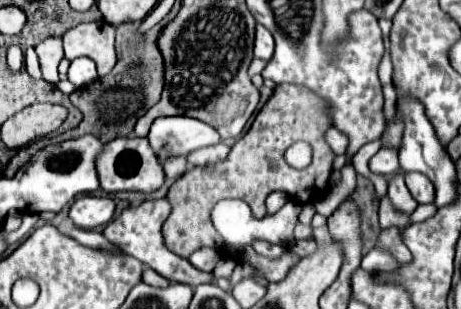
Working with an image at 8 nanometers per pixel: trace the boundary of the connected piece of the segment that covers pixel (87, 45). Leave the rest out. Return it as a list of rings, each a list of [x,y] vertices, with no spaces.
[[[94,21],[94,23],[76,25],[74,29],[70,29],[64,35],[64,53],[66,53],[68,59],[76,59],[80,55],[90,57],[96,63],[98,76],[106,76],[116,65],[114,25],[110,25],[106,21]]]

